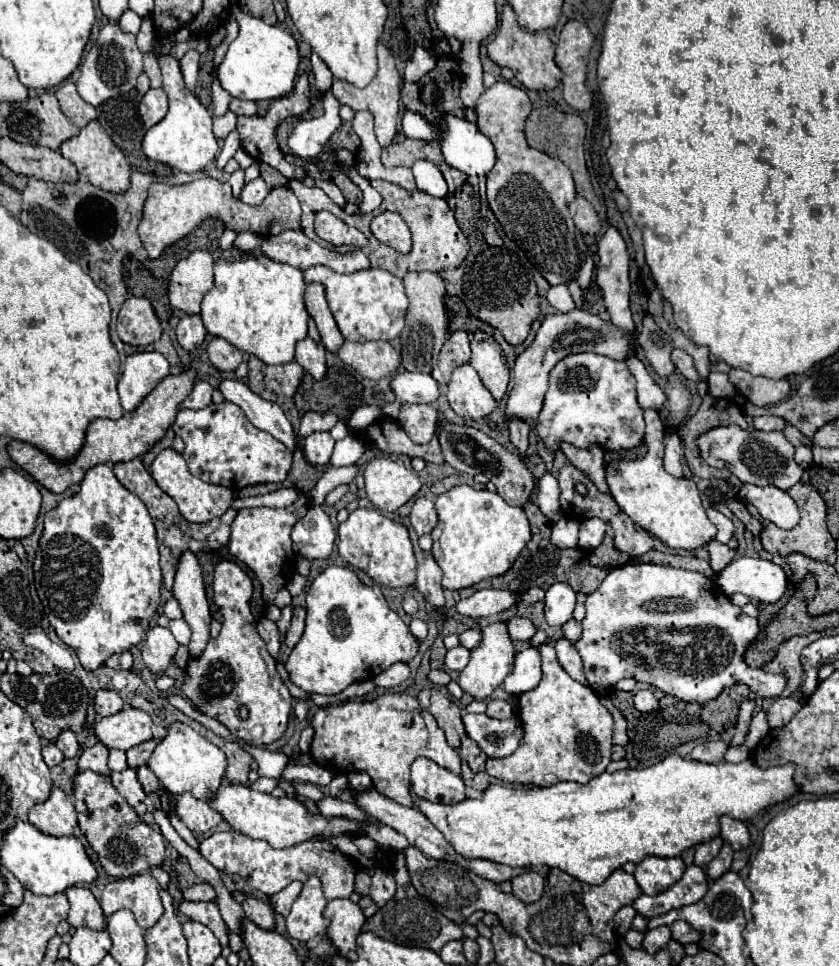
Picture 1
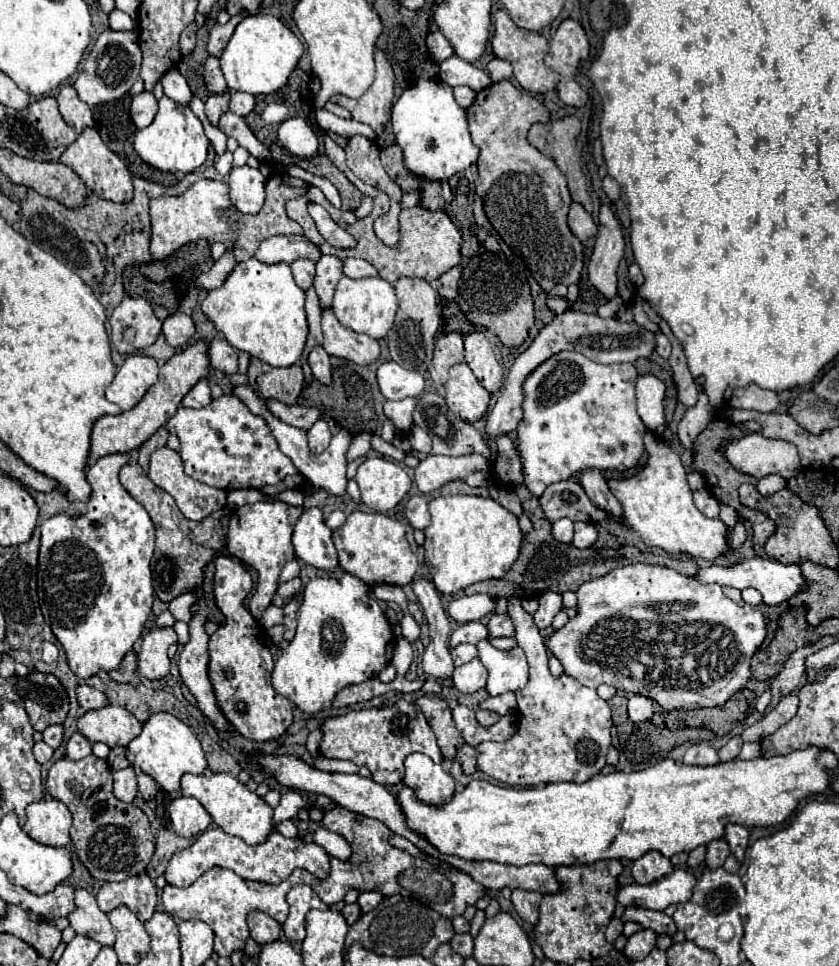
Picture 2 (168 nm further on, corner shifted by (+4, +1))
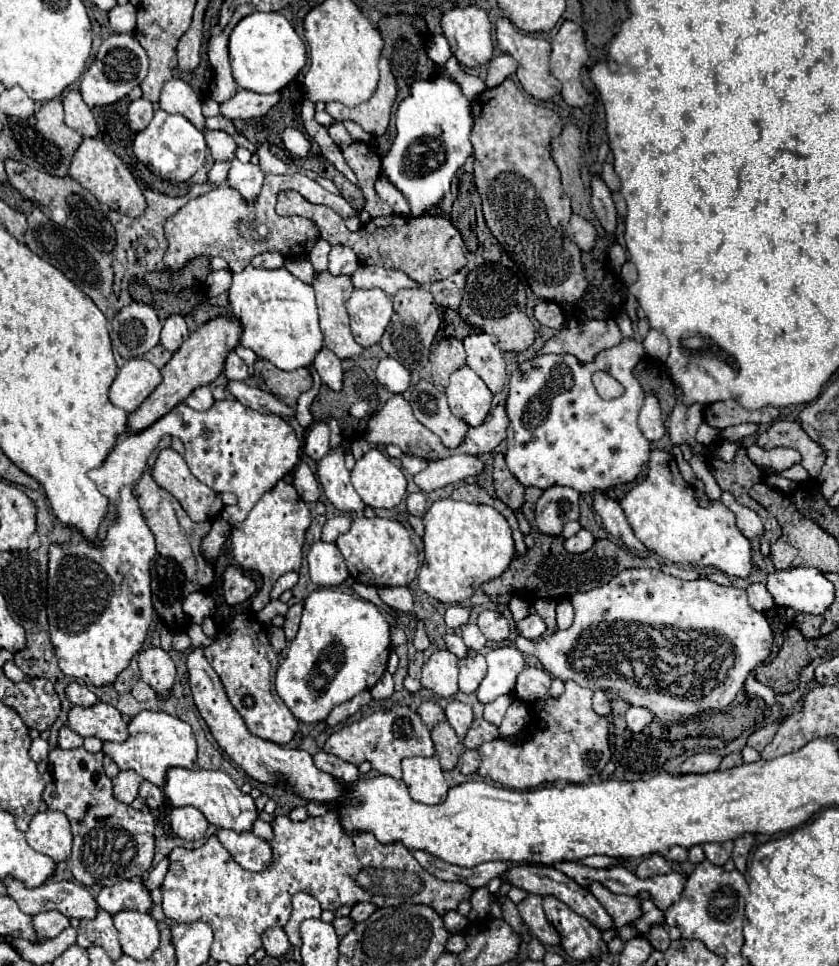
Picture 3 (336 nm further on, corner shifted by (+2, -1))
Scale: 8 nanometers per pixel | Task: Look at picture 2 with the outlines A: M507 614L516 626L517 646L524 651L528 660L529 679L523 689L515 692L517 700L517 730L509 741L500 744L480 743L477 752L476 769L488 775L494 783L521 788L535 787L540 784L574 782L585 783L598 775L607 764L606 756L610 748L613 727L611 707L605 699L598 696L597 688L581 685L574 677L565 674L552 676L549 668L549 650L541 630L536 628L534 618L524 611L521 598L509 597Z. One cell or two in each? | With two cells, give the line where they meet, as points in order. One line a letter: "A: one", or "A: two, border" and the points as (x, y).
A: one

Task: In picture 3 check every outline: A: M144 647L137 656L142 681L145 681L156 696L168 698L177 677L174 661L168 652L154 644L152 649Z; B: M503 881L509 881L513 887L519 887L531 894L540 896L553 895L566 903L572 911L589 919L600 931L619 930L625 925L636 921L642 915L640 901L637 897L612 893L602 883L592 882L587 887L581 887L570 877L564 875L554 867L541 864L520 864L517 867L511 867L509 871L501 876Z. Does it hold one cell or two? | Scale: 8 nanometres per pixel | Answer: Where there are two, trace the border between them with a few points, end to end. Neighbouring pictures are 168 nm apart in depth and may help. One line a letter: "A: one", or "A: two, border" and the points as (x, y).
A: one
B: two, border (584, 888), (589, 891), (609, 914), (616, 928)

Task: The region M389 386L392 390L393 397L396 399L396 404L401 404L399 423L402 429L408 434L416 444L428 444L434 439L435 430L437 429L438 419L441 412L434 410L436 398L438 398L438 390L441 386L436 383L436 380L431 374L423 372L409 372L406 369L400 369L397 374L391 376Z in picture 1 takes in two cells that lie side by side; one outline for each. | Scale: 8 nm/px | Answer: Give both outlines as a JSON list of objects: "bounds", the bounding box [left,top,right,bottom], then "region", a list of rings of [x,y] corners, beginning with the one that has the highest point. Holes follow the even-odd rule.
[{"bounds":[389,368,441,405],"region":[[[403,368],[391,376],[389,386],[396,404],[401,405],[436,404],[434,400],[438,398],[438,390],[441,390],[431,374],[409,372]]]},{"bounds":[399,404,441,444],"region":[[[434,404],[402,405],[399,423],[416,444],[428,444],[434,439],[441,412],[434,410]]]}]

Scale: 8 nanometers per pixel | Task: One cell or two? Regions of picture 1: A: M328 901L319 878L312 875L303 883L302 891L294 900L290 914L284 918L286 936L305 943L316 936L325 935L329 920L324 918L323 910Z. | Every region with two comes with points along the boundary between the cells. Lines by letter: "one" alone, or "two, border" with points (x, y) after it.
A: one

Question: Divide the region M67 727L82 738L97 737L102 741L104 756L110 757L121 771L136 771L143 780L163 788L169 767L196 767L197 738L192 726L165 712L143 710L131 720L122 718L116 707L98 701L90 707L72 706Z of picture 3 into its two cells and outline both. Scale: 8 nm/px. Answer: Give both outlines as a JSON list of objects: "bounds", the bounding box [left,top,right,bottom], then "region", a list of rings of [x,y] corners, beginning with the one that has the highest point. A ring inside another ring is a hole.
[{"bounds":[67,701,128,743],"region":[[[98,701],[90,707],[72,706],[67,727],[82,738],[97,737],[102,742],[121,743],[128,739],[128,725],[116,707]]]},{"bounds":[102,710,197,788],"region":[[[143,710],[127,721],[128,739],[117,742],[102,742],[104,756],[110,757],[121,771],[136,771],[143,780],[163,788],[166,779],[166,770],[169,767],[196,767],[197,738],[192,726],[188,723],[168,715],[165,712]]]}]

